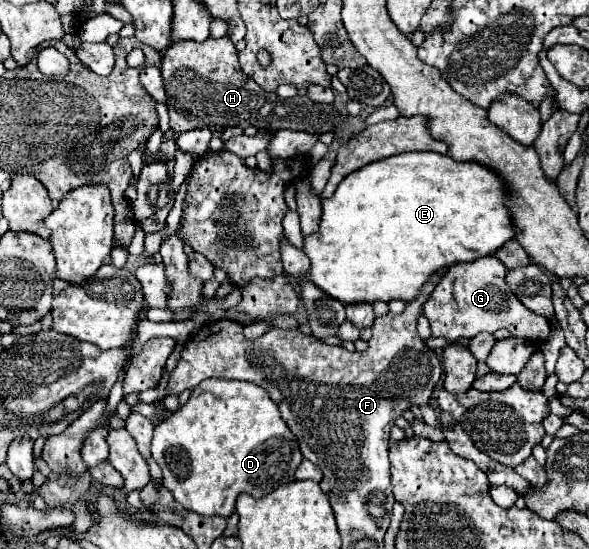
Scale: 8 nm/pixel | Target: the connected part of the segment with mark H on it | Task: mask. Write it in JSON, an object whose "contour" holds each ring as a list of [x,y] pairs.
{"contour":[[[228,35],[220,39],[206,39],[204,43],[194,41],[178,41],[168,47],[166,55],[162,57],[162,79],[166,89],[166,105],[170,111],[170,133],[182,133],[190,129],[208,127],[212,131],[226,129],[226,127],[258,127],[258,129],[298,129],[308,131],[312,135],[334,133],[340,135],[340,129],[346,121],[346,109],[340,103],[334,105],[320,105],[310,101],[308,97],[296,95],[294,99],[280,99],[276,93],[262,91],[238,65],[238,51]]]}

